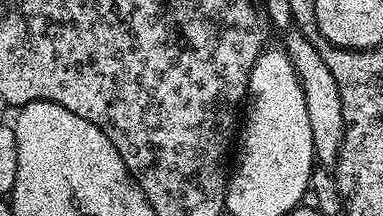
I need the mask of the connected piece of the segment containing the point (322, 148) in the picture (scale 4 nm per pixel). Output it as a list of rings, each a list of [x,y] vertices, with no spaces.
[[[296,30],[290,31],[289,37],[283,41],[283,47],[291,58],[291,66],[295,66],[295,74],[299,78],[299,82],[303,86],[303,98],[307,101],[307,119],[311,125],[311,142],[313,143],[313,154],[316,163],[320,167],[326,169],[336,169],[337,159],[339,158],[339,150],[343,142],[343,134],[345,133],[345,123],[343,122],[343,102],[339,98],[339,86],[335,86],[335,77],[332,76],[331,70],[327,70],[327,62],[323,62],[323,58],[319,54],[319,50],[315,50],[315,46],[301,32]]]

